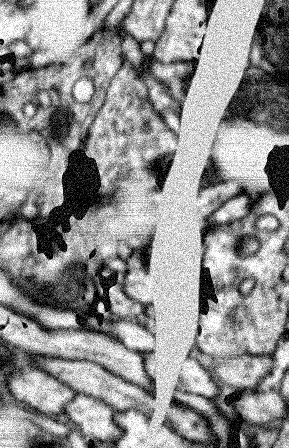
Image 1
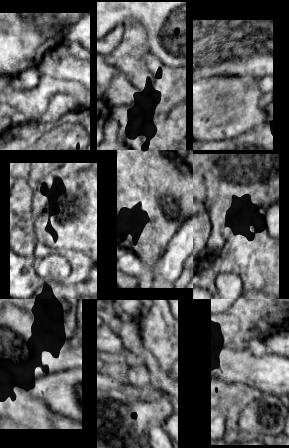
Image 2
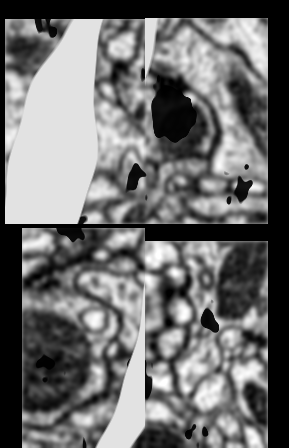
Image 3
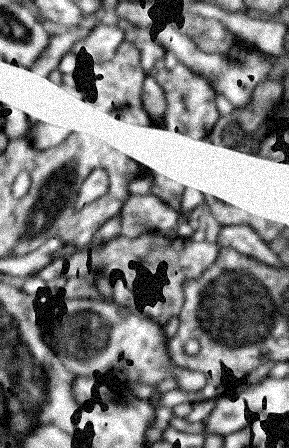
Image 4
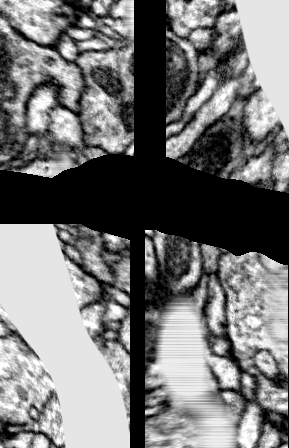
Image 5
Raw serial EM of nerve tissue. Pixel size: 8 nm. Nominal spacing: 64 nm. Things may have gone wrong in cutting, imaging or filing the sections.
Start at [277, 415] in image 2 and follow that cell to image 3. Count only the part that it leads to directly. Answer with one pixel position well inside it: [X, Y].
[228, 423]

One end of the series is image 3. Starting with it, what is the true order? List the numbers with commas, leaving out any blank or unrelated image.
3, 4, 5, 1, 2

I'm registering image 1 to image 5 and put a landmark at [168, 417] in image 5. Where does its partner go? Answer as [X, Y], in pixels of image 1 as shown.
[170, 142]

